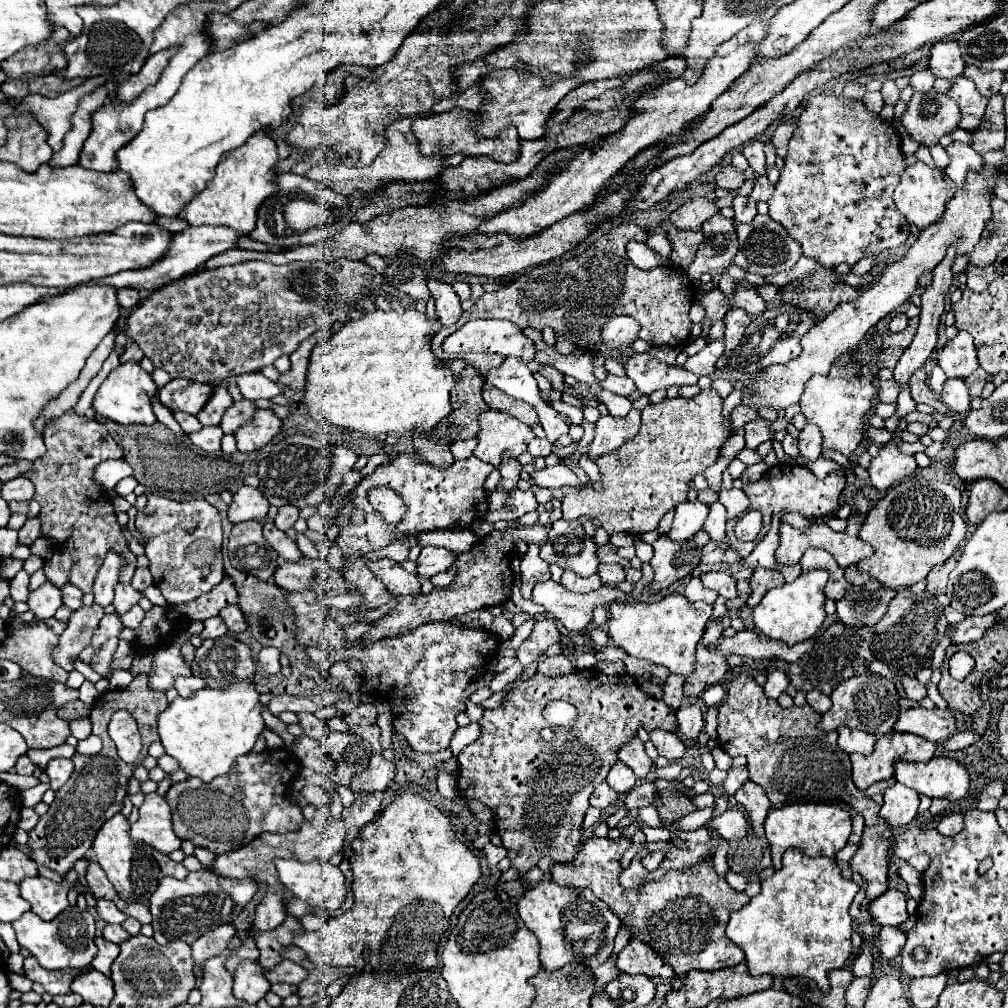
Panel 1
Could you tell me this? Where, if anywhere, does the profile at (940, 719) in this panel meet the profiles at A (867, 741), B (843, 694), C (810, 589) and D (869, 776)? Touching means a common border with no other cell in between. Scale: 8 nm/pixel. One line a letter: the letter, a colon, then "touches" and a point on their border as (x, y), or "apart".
A: apart
B: touches (896, 720)
C: apart
D: touches (918, 735)

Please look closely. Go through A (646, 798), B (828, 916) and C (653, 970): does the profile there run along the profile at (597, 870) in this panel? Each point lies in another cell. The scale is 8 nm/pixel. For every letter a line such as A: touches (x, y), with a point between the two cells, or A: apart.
A: apart
B: touches (727, 925)
C: touches (657, 954)

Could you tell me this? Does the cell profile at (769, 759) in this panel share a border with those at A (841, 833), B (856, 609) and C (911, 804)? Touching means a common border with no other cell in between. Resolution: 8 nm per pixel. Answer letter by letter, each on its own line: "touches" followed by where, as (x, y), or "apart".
A: touches (815, 802)
B: apart
C: touches (883, 819)

